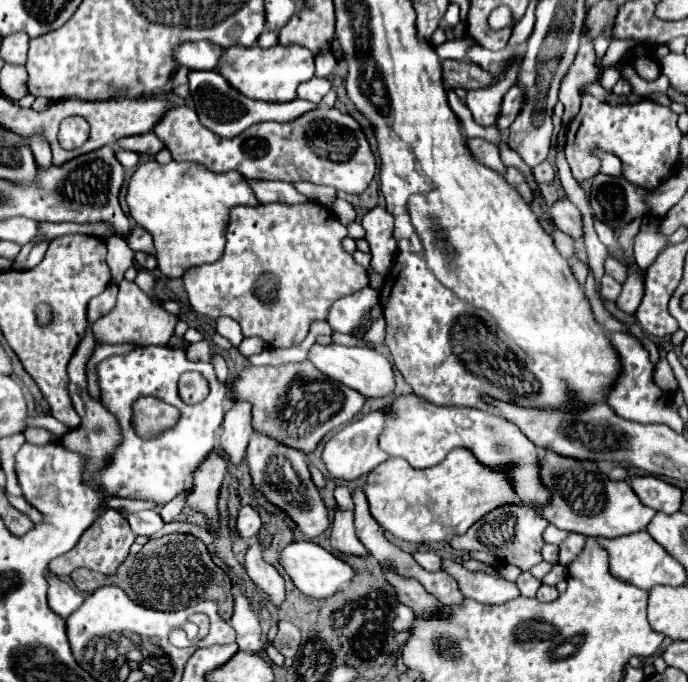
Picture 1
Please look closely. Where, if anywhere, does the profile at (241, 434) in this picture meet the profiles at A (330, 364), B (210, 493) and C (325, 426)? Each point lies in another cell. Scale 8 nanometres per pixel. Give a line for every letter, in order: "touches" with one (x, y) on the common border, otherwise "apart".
A: apart
B: touches (223, 456)
C: touches (250, 412)

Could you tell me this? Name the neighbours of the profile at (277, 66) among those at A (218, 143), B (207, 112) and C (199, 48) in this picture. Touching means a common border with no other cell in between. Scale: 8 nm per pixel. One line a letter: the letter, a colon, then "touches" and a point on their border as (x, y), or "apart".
A: apart
B: touches (247, 96)
C: touches (218, 59)

